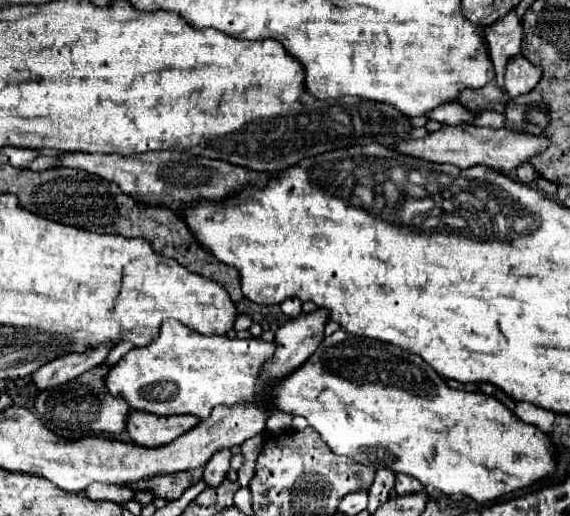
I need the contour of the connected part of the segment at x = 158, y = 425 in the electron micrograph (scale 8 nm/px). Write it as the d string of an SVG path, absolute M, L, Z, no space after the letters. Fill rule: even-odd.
M131 411L131 415L127 417L127 433L137 445L161 447L191 431L197 423L199 419L191 415L159 417L151 413Z

